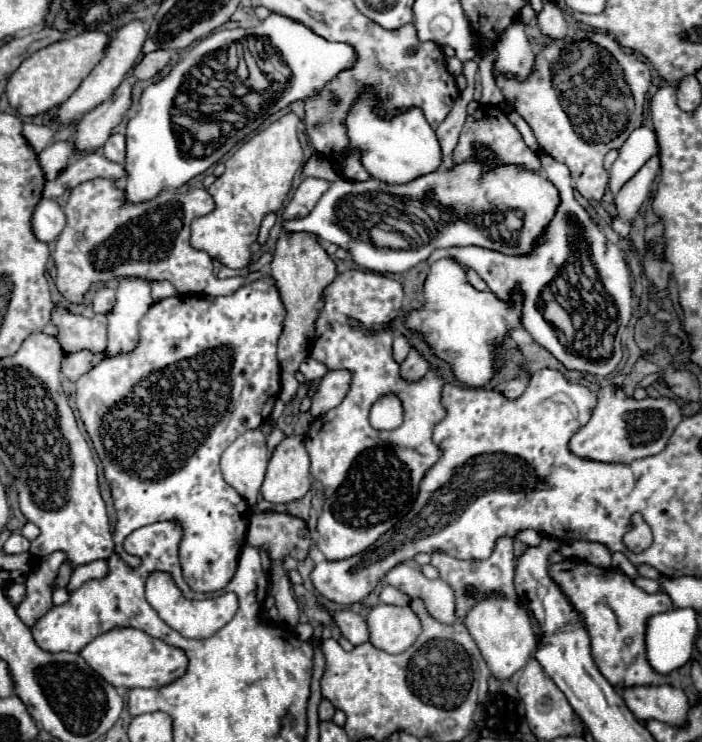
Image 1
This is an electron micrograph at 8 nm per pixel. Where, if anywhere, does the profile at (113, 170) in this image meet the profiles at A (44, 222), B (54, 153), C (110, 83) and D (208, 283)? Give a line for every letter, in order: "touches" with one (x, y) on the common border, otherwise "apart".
A: touches (49, 197)
B: touches (59, 173)
C: apart
D: touches (93, 179)

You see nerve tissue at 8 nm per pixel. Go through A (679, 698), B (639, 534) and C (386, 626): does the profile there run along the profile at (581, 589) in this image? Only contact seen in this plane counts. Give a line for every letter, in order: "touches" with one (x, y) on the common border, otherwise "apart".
A: touches (644, 685)
B: apart
C: apart

